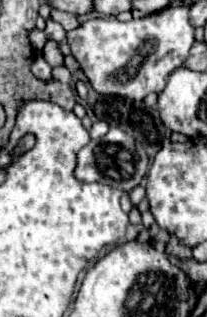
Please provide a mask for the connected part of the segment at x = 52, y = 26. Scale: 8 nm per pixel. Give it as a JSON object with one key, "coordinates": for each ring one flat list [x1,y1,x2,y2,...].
{"coordinates":[[51,17,45,19,45,23,47,23,47,25,45,25,45,35,47,35,49,39,55,39,55,41,59,43,59,41,65,37,65,29,63,29,57,21,53,21]]}

